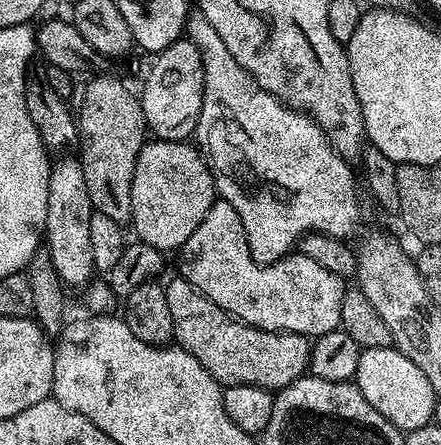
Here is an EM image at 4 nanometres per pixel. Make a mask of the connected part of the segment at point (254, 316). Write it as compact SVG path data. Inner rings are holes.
M222 198L216 199L213 206L209 206L209 214L205 214L205 218L201 218L201 226L197 226L197 230L193 230L193 234L189 234L189 238L184 242L179 256L179 268L182 279L187 280L196 288L202 296L208 296L221 310L225 310L236 320L242 320L244 324L251 324L255 328L264 328L270 332L292 332L298 336L305 336L314 338L325 334L326 332L336 331L341 325L341 302L343 301L343 293L345 291L345 284L342 279L339 279L337 274L330 273L321 266L320 262L314 261L304 254L288 254L282 260L275 264L258 264L253 262L251 251L247 245L247 240L243 236L243 227L241 226L241 218L237 218L237 210L233 210L233 206L229 206L229 202L225 202Z

